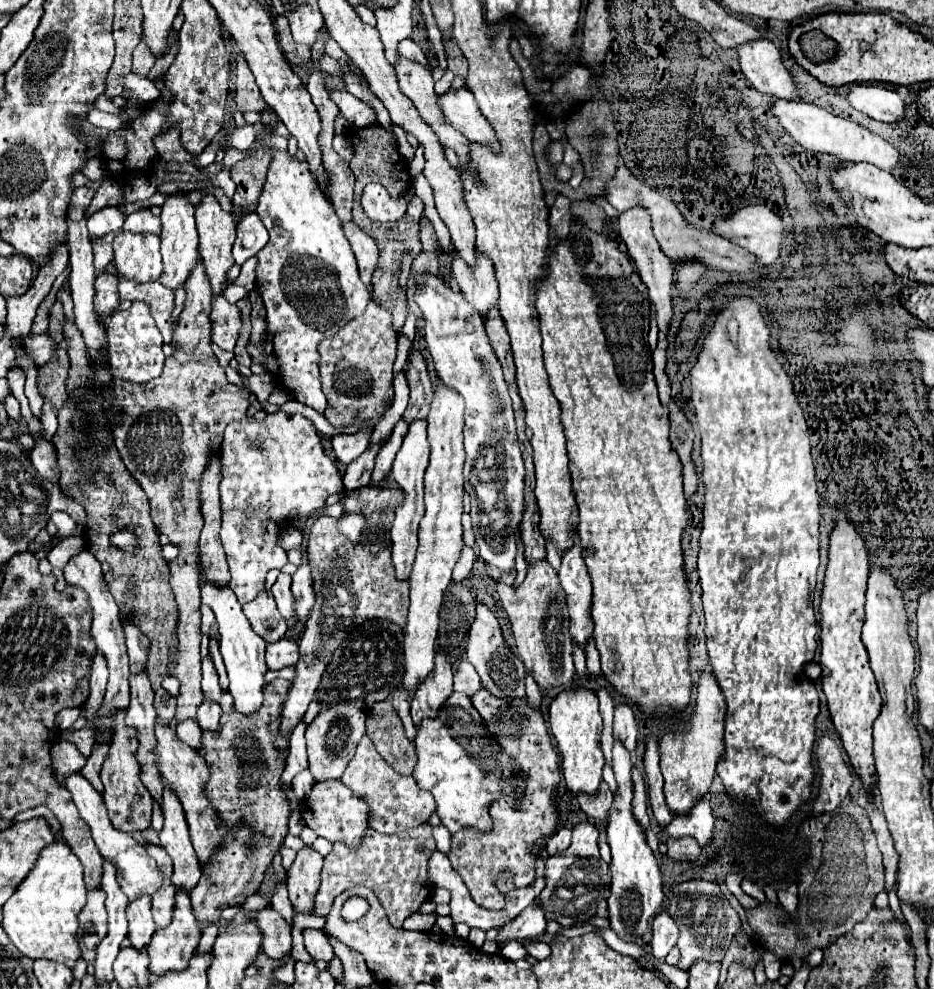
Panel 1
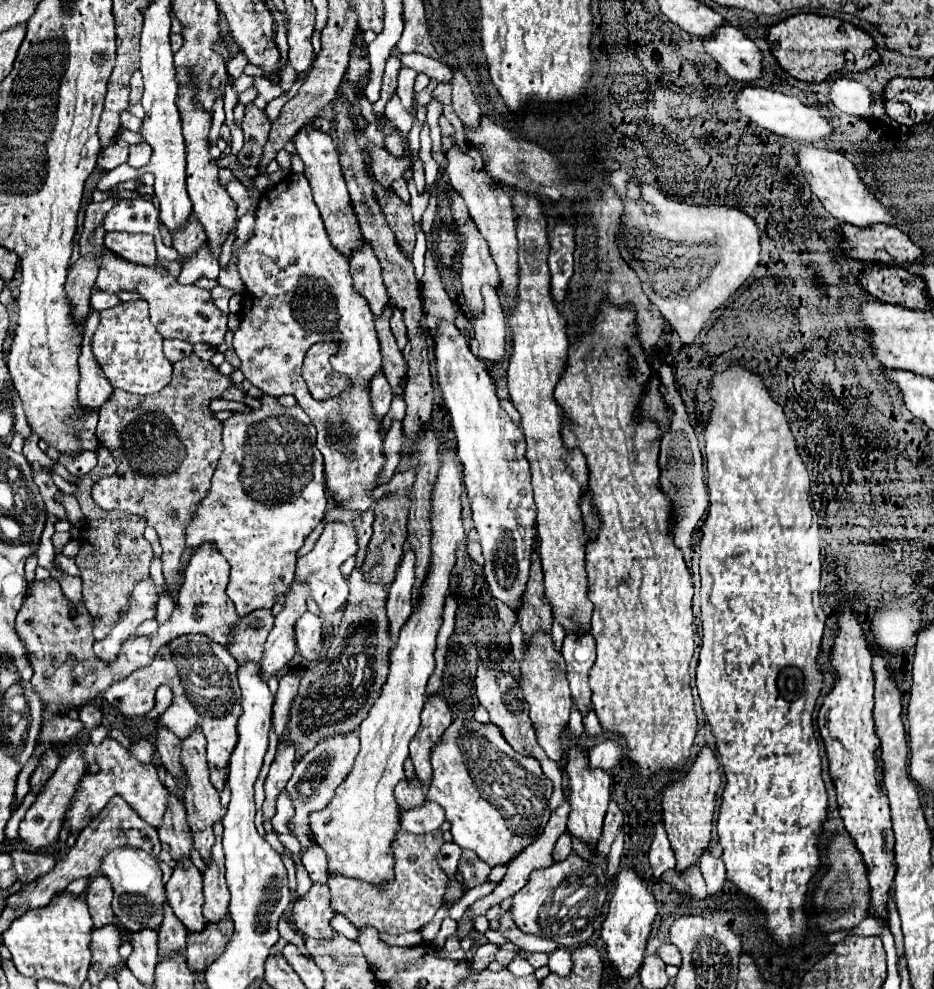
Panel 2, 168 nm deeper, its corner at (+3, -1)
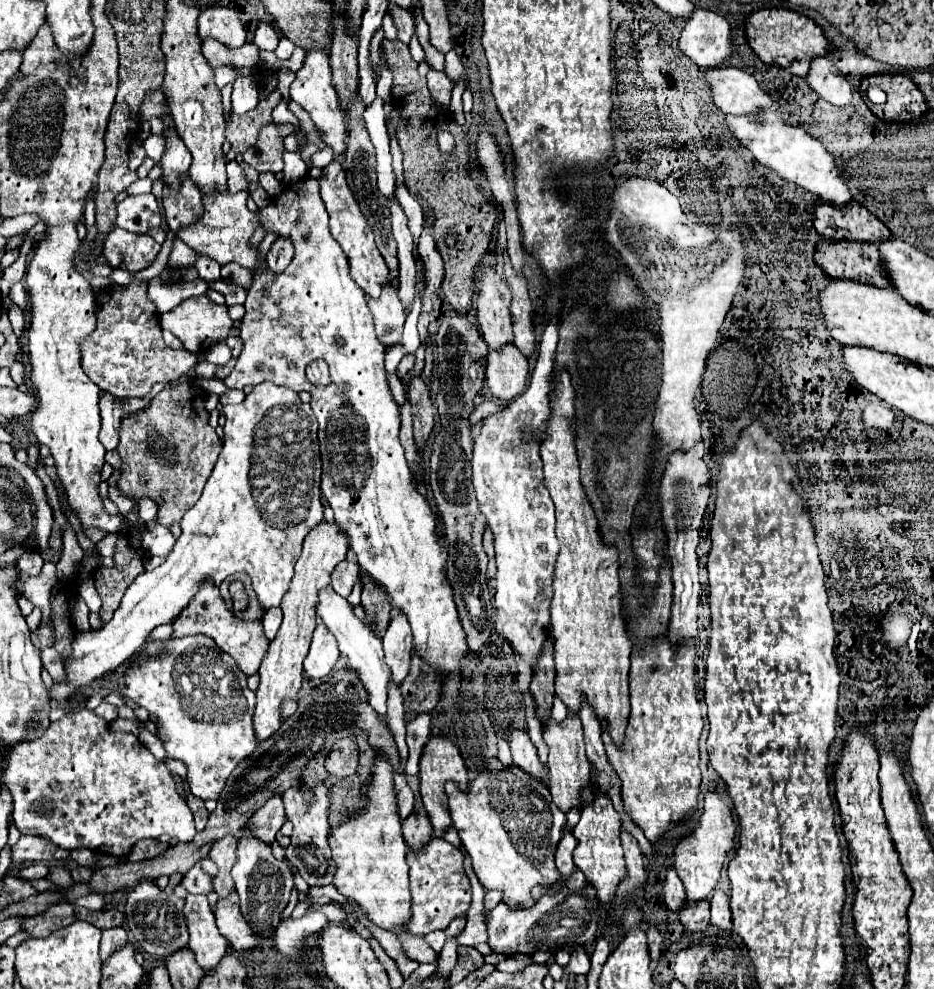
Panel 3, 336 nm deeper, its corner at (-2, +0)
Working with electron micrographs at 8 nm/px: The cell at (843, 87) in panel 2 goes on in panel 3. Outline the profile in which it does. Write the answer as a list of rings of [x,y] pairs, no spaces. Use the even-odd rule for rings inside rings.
[[[813,57],[811,59],[811,69],[809,73],[805,75],[805,81],[807,85],[817,93],[821,95],[825,101],[829,101],[831,105],[851,105],[851,85],[849,81],[835,69],[833,61],[827,59],[827,57]]]

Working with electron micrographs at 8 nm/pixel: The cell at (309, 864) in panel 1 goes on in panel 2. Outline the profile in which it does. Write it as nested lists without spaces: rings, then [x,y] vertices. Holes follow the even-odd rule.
[[[314,882],[308,894],[300,896],[292,902],[292,922],[294,926],[312,938],[332,936],[332,928],[328,926],[334,912],[328,908],[330,888],[326,884]]]

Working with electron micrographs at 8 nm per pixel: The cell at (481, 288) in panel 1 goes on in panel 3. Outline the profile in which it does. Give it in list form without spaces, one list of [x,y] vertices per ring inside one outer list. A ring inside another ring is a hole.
[[[515,345],[501,351],[489,351],[485,383],[489,393],[499,401],[513,401],[527,389],[529,363]]]

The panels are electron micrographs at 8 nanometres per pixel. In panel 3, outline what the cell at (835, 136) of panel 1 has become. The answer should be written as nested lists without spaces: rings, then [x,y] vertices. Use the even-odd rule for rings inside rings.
[[[729,63],[707,67],[705,81],[715,107],[727,115],[753,115],[753,111],[761,107],[779,113],[779,103],[767,95],[755,79]]]

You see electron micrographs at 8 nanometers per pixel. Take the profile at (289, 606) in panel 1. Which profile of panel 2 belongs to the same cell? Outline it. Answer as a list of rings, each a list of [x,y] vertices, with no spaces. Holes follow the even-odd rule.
[[[304,612],[294,624],[294,638],[298,652],[308,662],[318,662],[324,652],[322,620],[312,612]]]

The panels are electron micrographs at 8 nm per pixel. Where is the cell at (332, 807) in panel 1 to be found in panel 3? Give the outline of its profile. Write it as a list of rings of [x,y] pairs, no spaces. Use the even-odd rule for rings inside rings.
[[[379,755],[375,759],[373,775],[363,785],[363,795],[369,799],[369,807],[347,819],[341,827],[329,831],[329,845],[333,861],[337,863],[337,891],[355,901],[363,915],[381,929],[395,933],[401,941],[401,949],[407,959],[421,963],[433,963],[435,951],[425,943],[423,937],[405,931],[411,917],[411,893],[409,893],[409,867],[405,861],[407,845],[401,835],[401,823],[397,815],[397,795],[393,789],[393,767]]]

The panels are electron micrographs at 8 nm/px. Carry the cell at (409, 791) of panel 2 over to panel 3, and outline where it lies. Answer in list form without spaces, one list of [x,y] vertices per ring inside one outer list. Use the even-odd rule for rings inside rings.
[[[415,811],[413,815],[409,815],[403,823],[403,839],[407,843],[407,847],[411,847],[413,851],[425,847],[425,843],[429,843],[429,839],[433,837],[433,827],[429,823],[429,817],[425,815],[425,811]]]

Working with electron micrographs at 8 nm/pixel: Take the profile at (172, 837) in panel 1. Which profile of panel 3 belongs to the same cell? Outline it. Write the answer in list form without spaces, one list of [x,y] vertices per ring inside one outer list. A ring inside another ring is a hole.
[[[189,895],[185,901],[185,917],[189,923],[189,947],[195,953],[199,967],[213,971],[229,949],[229,941],[217,931],[215,915],[209,909],[205,895]]]

